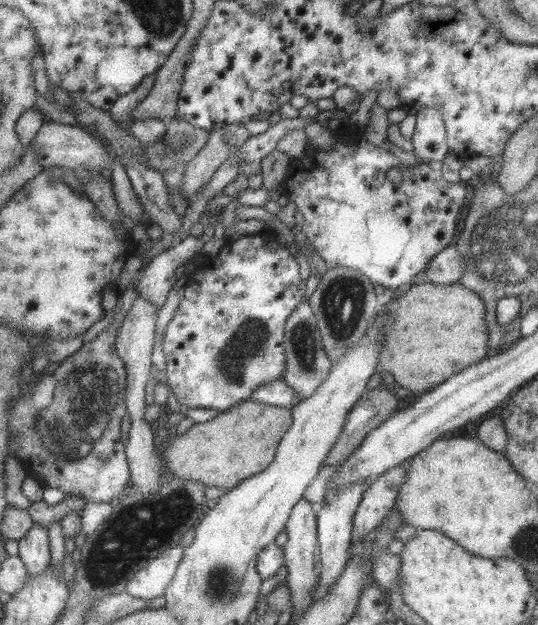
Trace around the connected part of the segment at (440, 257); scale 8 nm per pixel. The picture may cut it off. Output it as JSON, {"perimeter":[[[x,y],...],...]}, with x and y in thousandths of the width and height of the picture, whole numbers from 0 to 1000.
{"perimeter":[[[829,394],[805,408],[790,434],[771,442],[771,456],[792,451],[823,456],[846,453],[862,438],[861,414],[848,406],[846,395]]]}

